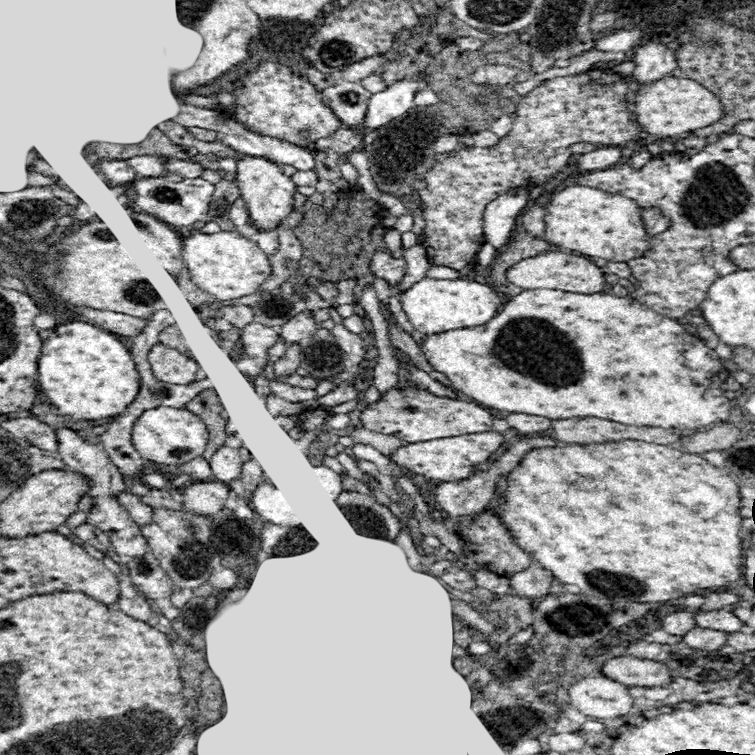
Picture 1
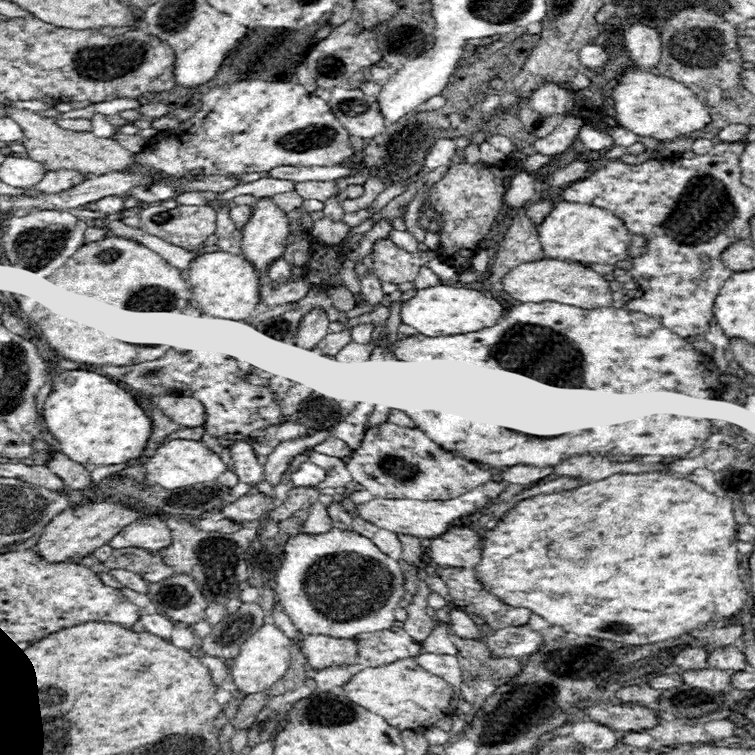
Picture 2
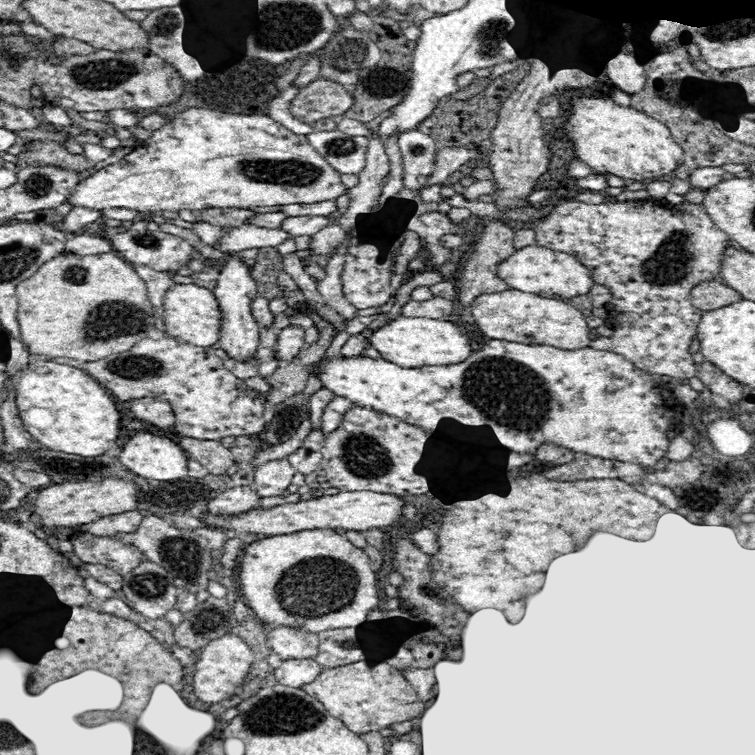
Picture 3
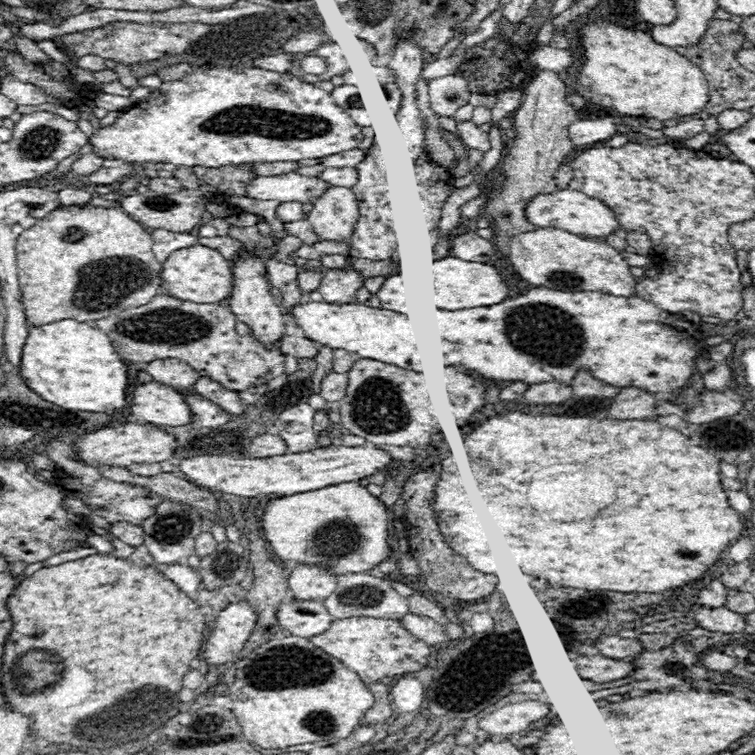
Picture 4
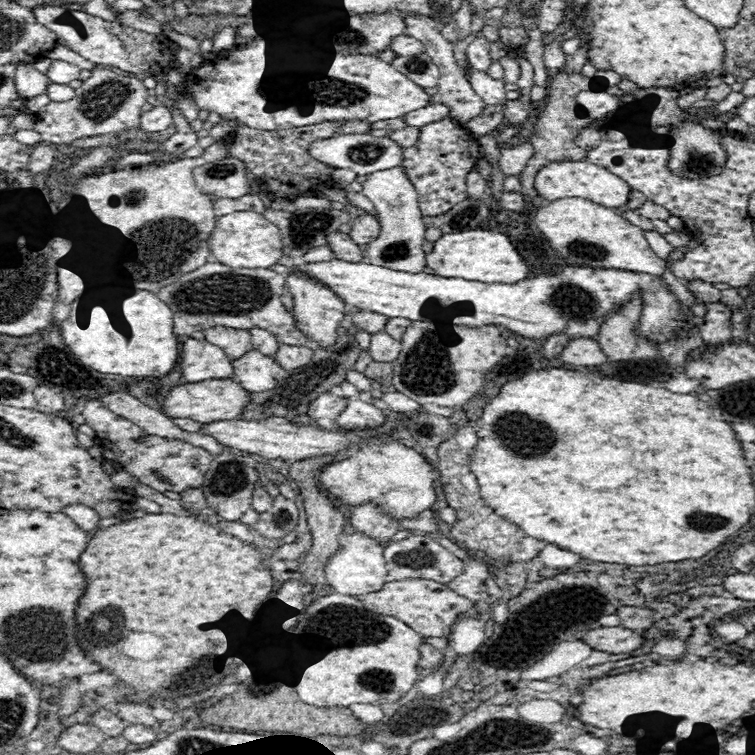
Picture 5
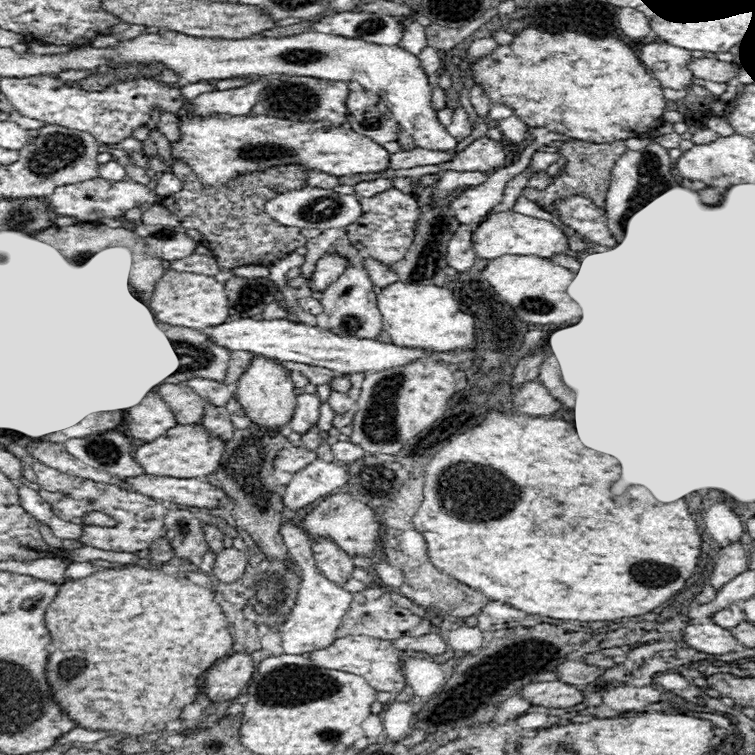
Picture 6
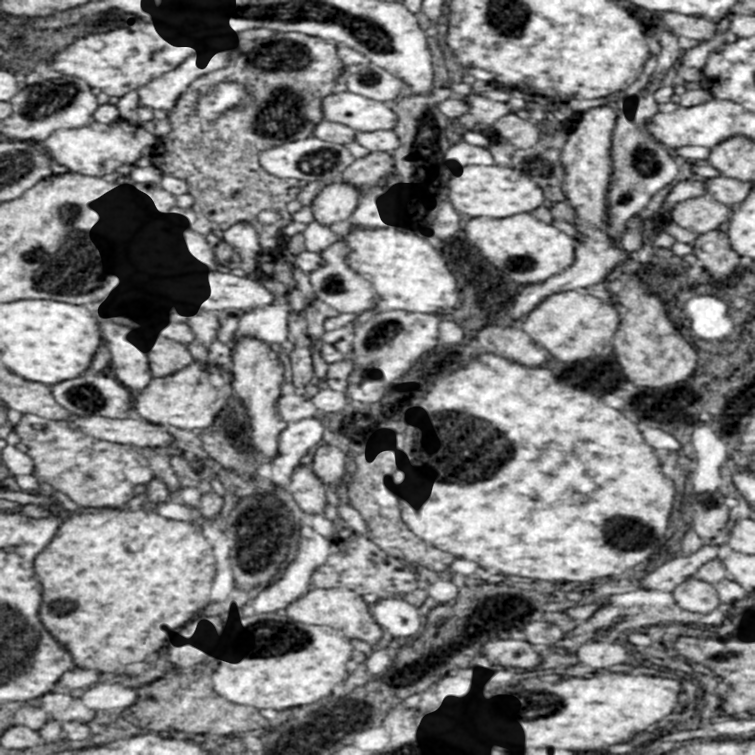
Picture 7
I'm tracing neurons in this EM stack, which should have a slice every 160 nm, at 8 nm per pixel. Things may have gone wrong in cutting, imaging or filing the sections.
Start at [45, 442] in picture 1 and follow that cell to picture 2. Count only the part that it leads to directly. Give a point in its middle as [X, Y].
[38, 475]

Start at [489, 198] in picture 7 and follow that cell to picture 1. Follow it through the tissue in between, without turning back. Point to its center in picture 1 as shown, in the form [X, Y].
[601, 225]

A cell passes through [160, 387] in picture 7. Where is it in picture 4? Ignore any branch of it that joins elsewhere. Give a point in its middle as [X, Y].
[129, 443]

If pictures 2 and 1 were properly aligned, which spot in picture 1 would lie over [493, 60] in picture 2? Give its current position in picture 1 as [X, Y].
[494, 57]

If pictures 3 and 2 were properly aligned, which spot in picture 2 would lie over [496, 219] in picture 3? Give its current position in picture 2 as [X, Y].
[520, 179]

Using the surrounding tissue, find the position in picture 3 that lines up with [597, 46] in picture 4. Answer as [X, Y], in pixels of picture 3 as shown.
[565, 99]

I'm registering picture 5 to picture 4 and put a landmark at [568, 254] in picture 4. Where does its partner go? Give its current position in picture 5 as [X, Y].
[591, 230]

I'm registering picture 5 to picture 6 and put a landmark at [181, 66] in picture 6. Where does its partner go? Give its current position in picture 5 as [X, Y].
[234, 3]

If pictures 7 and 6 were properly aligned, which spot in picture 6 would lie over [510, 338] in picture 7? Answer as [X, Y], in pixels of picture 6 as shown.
[526, 376]

